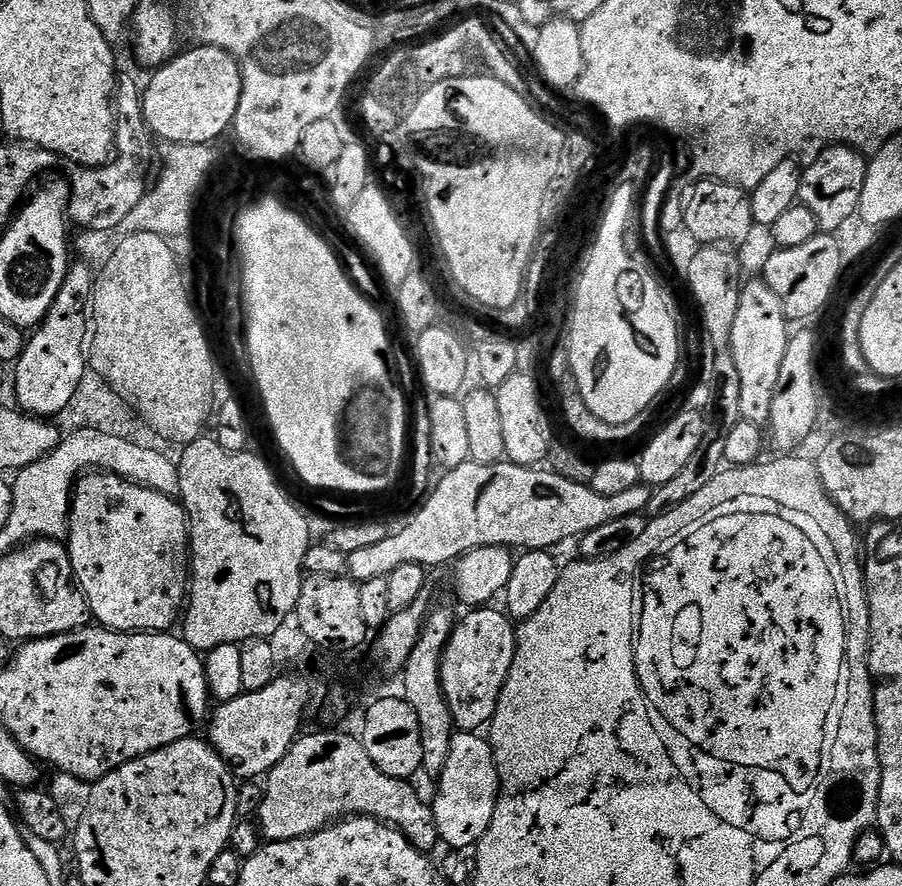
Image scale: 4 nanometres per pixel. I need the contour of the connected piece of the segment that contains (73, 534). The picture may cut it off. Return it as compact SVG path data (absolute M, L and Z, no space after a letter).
M84 474L77 479L72 494L72 506L68 514L68 534L66 537L68 557L72 563L72 575L83 592L91 619L101 628L113 632L150 632L164 634L172 623L181 619L190 591L190 537L188 535L188 514L183 503L173 497L163 496L153 488L144 488L134 480L125 480L123 476L111 474Z

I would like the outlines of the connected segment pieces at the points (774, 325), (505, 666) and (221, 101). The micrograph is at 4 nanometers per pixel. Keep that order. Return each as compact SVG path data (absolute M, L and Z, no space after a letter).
M763 278L749 279L740 289L738 314L735 315L730 345L741 382L741 414L749 424L767 425L772 416L774 386L778 386L778 374L782 374L782 358L786 358L789 335L790 321L782 310L782 302L778 298L778 294L774 294L774 290L770 290L770 286Z
M476 606L465 611L468 613L457 619L456 626L448 639L448 645L444 647L442 654L440 663L442 690L446 694L453 725L462 732L476 732L483 724L485 727L491 721L492 715L496 713L500 691L514 662L517 625L501 609L500 613L498 609L492 607L496 606Z
M195 46L189 52L181 51L167 64L151 73L152 81L144 92L144 120L161 141L170 144L212 144L224 131L233 127L238 102L242 95L242 78L236 59L225 48Z

